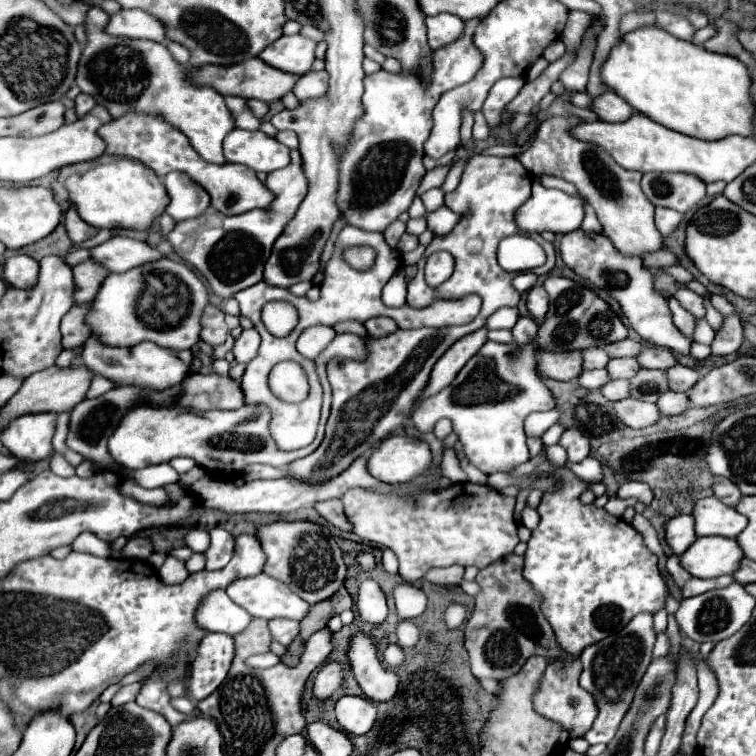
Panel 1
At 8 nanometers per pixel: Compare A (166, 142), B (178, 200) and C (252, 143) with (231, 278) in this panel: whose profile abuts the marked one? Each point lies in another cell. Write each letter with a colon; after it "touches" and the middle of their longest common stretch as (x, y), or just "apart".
A: touches (251, 209)
B: touches (194, 217)
C: touches (284, 166)

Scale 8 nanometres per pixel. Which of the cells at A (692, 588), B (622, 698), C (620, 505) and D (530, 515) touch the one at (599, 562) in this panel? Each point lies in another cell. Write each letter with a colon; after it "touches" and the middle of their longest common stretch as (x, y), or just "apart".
A: apart
B: touches (613, 633)
C: touches (611, 514)
D: touches (538, 520)

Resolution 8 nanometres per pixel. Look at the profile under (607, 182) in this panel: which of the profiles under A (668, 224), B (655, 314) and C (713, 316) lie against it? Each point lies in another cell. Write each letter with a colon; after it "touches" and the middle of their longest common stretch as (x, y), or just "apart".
A: touches (655, 224)
B: touches (619, 249)
C: apart

